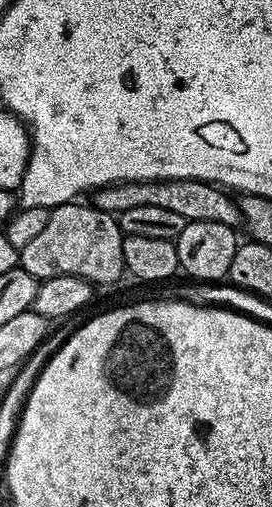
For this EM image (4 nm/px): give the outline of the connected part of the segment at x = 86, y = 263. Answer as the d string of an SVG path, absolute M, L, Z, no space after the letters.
M84 201L65 202L50 209L47 225L40 230L39 236L34 236L19 252L20 269L31 272L31 276L39 280L51 276L79 276L98 287L109 286L112 282L120 280L121 274L124 275L126 269L123 260L123 235L116 217L106 210L99 209L95 204L84 206L81 202Z

